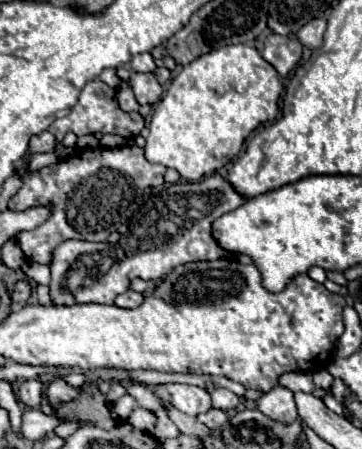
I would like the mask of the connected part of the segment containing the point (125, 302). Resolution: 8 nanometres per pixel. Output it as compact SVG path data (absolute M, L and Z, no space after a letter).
M132 289L124 291L122 295L118 295L118 297L114 299L114 303L116 303L118 307L124 307L124 309L140 307L140 305L142 305L142 301L144 301L144 295L142 295L142 293L136 293L136 291L132 291Z

